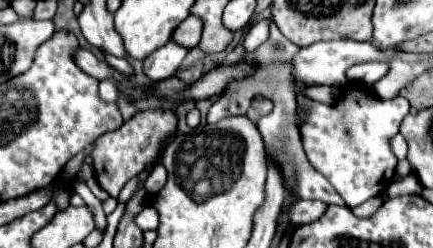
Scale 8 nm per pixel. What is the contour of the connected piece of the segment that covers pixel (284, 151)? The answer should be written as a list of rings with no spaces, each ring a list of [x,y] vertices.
[[[270,23],[268,41],[262,43],[256,51],[244,55],[244,63],[250,63],[254,67],[254,71],[242,79],[232,79],[232,83],[228,83],[226,89],[212,103],[206,119],[208,119],[208,123],[218,123],[220,119],[226,119],[232,115],[246,115],[254,97],[262,95],[262,97],[270,99],[274,109],[258,121],[258,131],[264,139],[266,157],[272,159],[272,163],[276,163],[276,167],[280,167],[280,171],[284,175],[284,189],[290,187],[288,181],[292,181],[292,177],[294,177],[294,183],[296,183],[294,189],[300,199],[320,199],[330,205],[344,205],[342,197],[334,191],[334,187],[328,183],[328,179],[310,165],[306,151],[302,147],[300,131],[296,127],[296,123],[298,123],[296,121],[296,93],[294,93],[296,81],[292,75],[292,59],[298,51],[300,51],[300,47],[294,45],[292,41],[288,41],[280,33],[280,29],[274,23]]]

